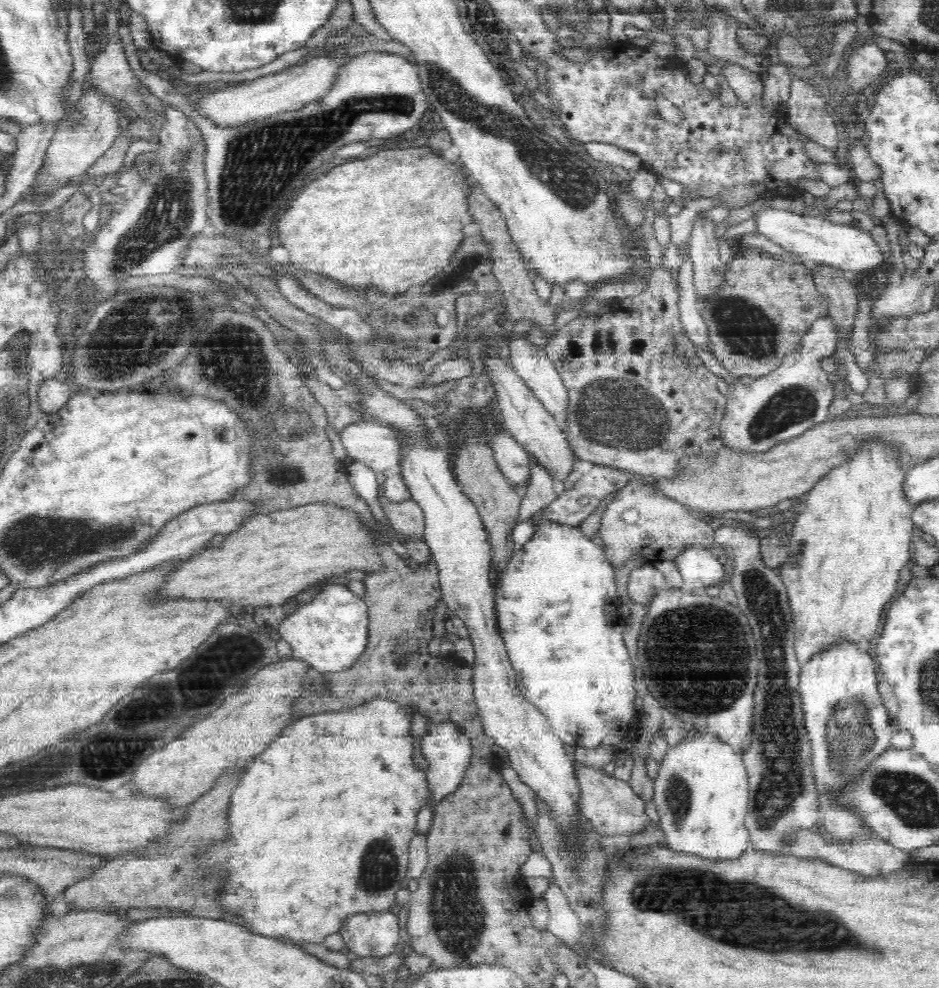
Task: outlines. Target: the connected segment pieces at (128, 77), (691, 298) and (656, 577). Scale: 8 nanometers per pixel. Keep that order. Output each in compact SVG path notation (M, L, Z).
M111 30L106 39L107 47L93 57L82 86L85 90L93 89L110 96L117 103L123 99L136 115L142 114L144 107L140 99L132 93L136 79L124 56L123 37Z
M688 260L679 267L678 285L680 285L680 321L686 330L689 340L700 350L711 351L712 343L709 339L707 324L701 316L702 311L697 306L696 293L694 293L693 269Z
M645 564L633 570L627 581L629 598L638 603L646 604L656 588L666 585L665 576L651 564Z

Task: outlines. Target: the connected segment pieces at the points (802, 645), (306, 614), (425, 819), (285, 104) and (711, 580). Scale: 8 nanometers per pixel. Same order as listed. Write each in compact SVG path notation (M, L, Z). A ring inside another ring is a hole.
M870 445L866 447L861 453L858 453L851 463L843 464L841 467L835 468L829 475L824 476L813 490L808 492L806 496L806 505L802 513L796 515L790 535L788 537L787 545L781 551L782 562L777 567L777 572L786 587L786 599L790 605L790 612L792 615L792 624L794 630L794 648L796 656L801 665L805 665L813 656L826 652L830 647L838 643L852 643L852 645L862 642L862 640L874 640L880 626L882 626L882 612L886 610L886 606L892 602L890 598L894 598L896 588L898 588L898 580L900 580L900 570L906 568L912 562L910 555L910 544L913 544L912 530L914 530L914 523L911 520L913 507L903 498L902 478L907 472L898 467L898 463L894 461L890 449L882 447L882 445Z
M328 584L311 602L285 617L278 634L293 650L294 659L306 661L319 673L345 671L357 662L369 641L369 606L355 588Z
M449 721L432 724L422 739L421 748L424 757L428 761L428 768L425 771L432 802L423 806L418 814L418 828L414 830L417 835L426 834L432 827L435 806L446 796L450 796L450 794L458 790L465 778L465 772L473 760L473 745L469 736L461 729L460 725Z
M328 51L322 52L319 57L314 57L303 65L296 64L286 70L242 82L235 87L208 93L199 100L200 113L220 126L236 126L254 118L268 118L282 110L300 108L304 102L316 100L330 88L332 76L341 62L338 61L338 57L330 59L326 56Z
M690 547L681 552L675 561L682 575L683 590L693 591L710 585L722 587L728 582L728 567L716 552Z

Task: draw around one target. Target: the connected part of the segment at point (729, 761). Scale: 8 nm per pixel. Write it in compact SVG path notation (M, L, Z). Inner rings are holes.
M694 736L678 748L670 748L668 756L659 764L657 779L653 781L653 802L660 817L658 824L664 832L666 849L702 860L722 862L738 860L749 850L750 833L745 828L749 796L748 777L741 756L726 744L710 736Z

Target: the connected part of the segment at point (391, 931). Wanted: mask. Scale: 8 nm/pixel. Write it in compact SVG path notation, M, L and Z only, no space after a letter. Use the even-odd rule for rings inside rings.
M388 910L354 912L340 922L338 932L352 957L382 957L395 952L400 939L399 916Z

